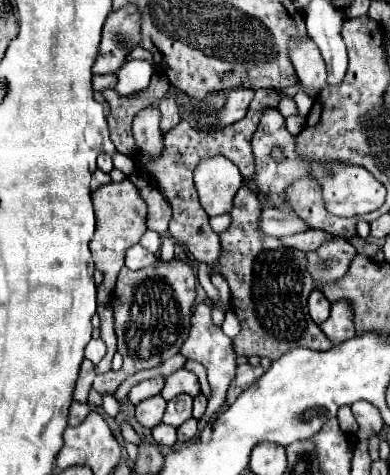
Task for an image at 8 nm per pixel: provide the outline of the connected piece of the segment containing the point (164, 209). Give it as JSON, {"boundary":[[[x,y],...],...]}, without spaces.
{"boundary":[[[145,187],[139,189],[141,197],[145,199],[149,211],[147,211],[147,227],[151,231],[157,231],[159,235],[167,235],[167,225],[171,219],[171,203],[167,203],[167,199],[161,195],[161,191],[153,189],[153,187]]]}

